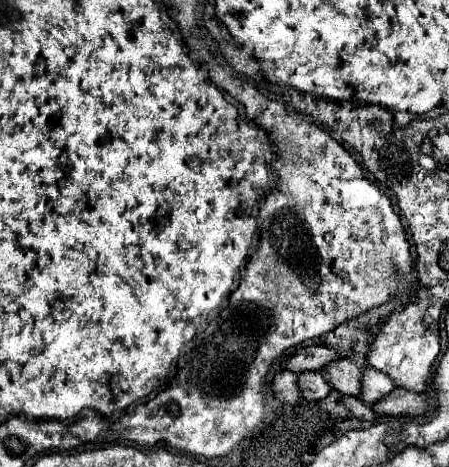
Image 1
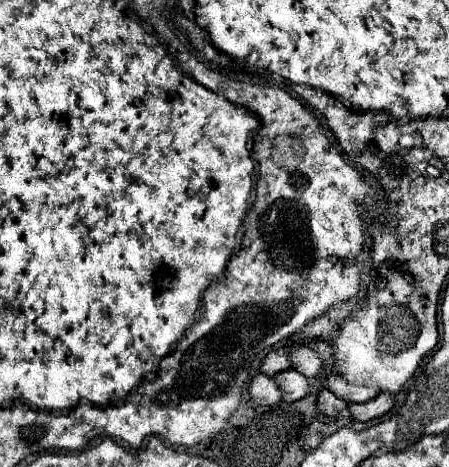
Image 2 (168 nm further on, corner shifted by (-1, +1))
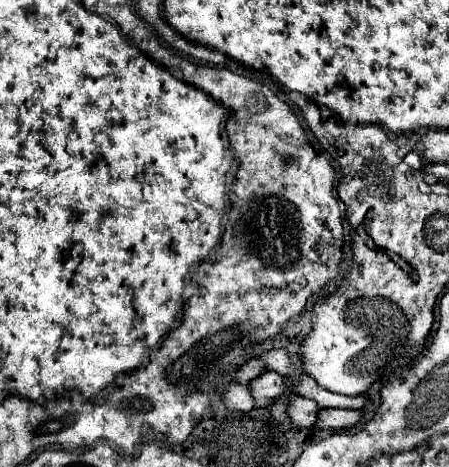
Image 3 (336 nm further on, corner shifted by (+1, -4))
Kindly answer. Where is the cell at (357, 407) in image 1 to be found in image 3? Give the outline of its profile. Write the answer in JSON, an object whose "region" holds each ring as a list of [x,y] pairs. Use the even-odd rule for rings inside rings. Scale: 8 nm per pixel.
{"region":[[[292,395],[288,403],[288,413],[290,413],[290,421],[294,421],[296,427],[314,427],[318,407],[312,399]]]}

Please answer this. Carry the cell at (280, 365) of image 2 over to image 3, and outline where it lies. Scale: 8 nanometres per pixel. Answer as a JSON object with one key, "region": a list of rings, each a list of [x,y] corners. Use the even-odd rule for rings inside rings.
{"region":[[[248,359],[248,361],[240,367],[240,371],[236,373],[234,381],[246,385],[246,383],[250,383],[254,377],[258,377],[258,375],[264,373],[264,371],[266,371],[266,367],[264,367],[262,361],[258,361],[258,359]]]}

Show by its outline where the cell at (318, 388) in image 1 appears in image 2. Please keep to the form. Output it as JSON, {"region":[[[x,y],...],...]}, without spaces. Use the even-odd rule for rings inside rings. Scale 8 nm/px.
{"region":[[[294,368],[276,374],[276,384],[278,384],[280,390],[284,392],[284,400],[286,400],[286,402],[302,400],[302,398],[310,392],[310,382],[308,382],[308,378],[302,376],[300,372],[296,372]]]}

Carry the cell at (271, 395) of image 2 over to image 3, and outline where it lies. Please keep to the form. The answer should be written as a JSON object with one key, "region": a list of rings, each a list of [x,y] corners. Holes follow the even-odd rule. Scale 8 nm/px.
{"region":[[[232,383],[226,387],[226,393],[222,393],[222,401],[226,405],[226,409],[230,411],[250,411],[254,409],[254,399],[248,391],[246,385],[238,385],[238,383]]]}

